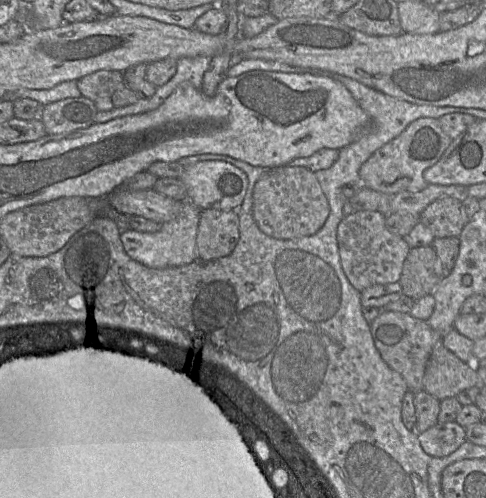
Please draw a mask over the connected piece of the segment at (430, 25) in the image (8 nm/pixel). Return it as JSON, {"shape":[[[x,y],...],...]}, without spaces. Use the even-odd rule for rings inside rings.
{"shape":[[[402,1],[398,3],[402,30],[409,34],[435,34],[439,32],[440,13],[423,1]]]}

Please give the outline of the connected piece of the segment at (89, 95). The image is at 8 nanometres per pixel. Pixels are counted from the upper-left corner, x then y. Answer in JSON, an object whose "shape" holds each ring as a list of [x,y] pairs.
{"shape":[[[99,70],[76,80],[80,97],[91,101],[110,98],[121,83],[124,83],[123,72],[109,70]]]}

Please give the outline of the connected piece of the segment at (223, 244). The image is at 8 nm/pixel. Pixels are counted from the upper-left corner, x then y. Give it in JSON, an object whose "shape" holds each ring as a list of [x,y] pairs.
{"shape":[[[201,210],[196,237],[197,259],[213,261],[230,255],[239,241],[239,236],[237,211]]]}

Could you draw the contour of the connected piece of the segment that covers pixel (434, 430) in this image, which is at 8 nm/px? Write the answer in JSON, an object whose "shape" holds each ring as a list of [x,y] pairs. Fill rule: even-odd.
{"shape":[[[456,422],[436,423],[418,434],[418,439],[426,454],[442,458],[453,453],[466,441],[466,431]]]}

